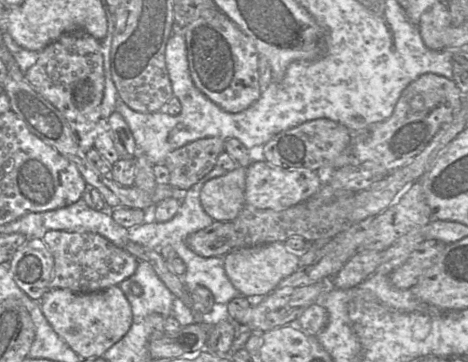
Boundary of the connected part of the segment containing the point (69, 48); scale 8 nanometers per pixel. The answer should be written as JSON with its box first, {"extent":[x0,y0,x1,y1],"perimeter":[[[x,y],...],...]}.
{"extent":[24,30,105,152],"perimeter":[[[84,30],[62,34],[39,51],[37,61],[24,73],[24,79],[61,112],[83,152],[94,147],[105,84],[101,40]]]}

